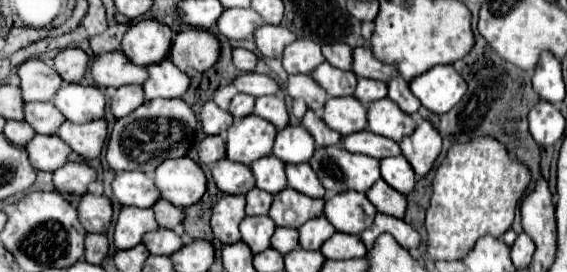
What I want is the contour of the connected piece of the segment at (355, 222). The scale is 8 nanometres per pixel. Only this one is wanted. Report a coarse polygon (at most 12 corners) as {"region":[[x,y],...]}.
{"region":[[358,191],[326,199],[324,217],[336,231],[358,235],[376,207]]}

